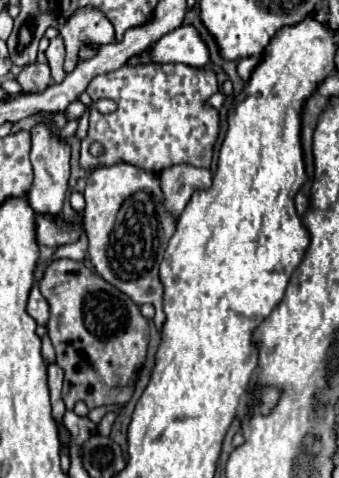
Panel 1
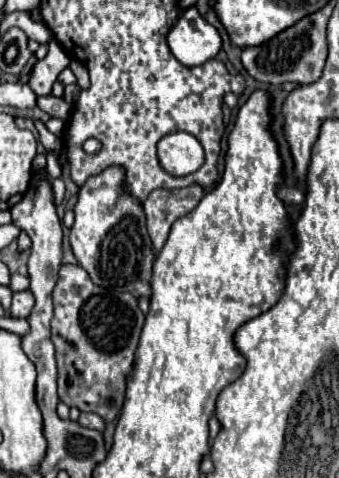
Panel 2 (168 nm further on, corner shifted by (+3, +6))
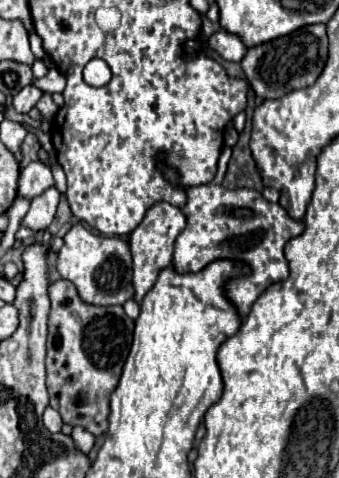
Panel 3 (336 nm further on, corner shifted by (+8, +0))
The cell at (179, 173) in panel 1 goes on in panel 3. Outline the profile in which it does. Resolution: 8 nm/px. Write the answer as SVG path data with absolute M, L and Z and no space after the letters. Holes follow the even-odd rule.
M156 202L146 210L144 220L130 232L130 248L132 248L132 258L134 258L134 288L136 288L134 300L136 302L140 302L144 294L152 288L152 284L158 278L158 272L166 268L168 264L172 264L174 242L178 234L184 230L184 226L186 226L186 216L178 206L172 206L168 202Z

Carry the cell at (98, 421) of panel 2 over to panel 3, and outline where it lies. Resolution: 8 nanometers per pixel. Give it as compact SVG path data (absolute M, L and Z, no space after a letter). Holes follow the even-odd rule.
M76 426L74 430L72 430L72 438L76 440L76 444L78 444L78 448L82 450L82 452L90 452L90 448L94 446L94 442L96 442L96 436L94 434L90 434L86 428L82 428L82 426Z

